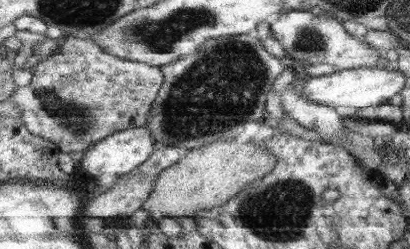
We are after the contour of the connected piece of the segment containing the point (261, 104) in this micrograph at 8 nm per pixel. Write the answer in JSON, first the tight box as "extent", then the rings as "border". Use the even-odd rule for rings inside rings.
{"extent":[145,34,290,149],"border":[[[255,34],[224,35],[218,39],[210,39],[198,49],[198,53],[186,55],[176,63],[161,67],[165,73],[165,83],[158,99],[153,103],[145,126],[151,131],[158,145],[173,145],[184,149],[196,149],[220,141],[220,139],[203,138],[208,135],[218,135],[218,137],[238,135],[232,133],[234,127],[244,125],[246,121],[258,121],[266,113],[266,100],[274,87],[274,81],[288,67],[290,67],[288,60],[276,59],[270,51],[264,49],[264,45]]]}

